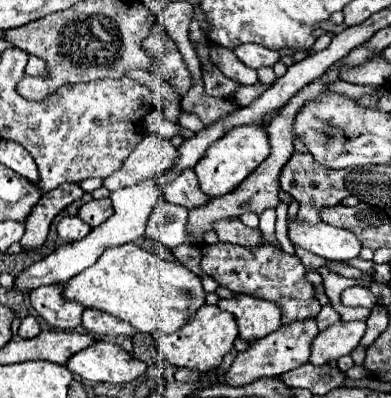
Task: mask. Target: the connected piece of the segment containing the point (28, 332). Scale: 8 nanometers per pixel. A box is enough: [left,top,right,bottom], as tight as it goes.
[18,316,40,338]

